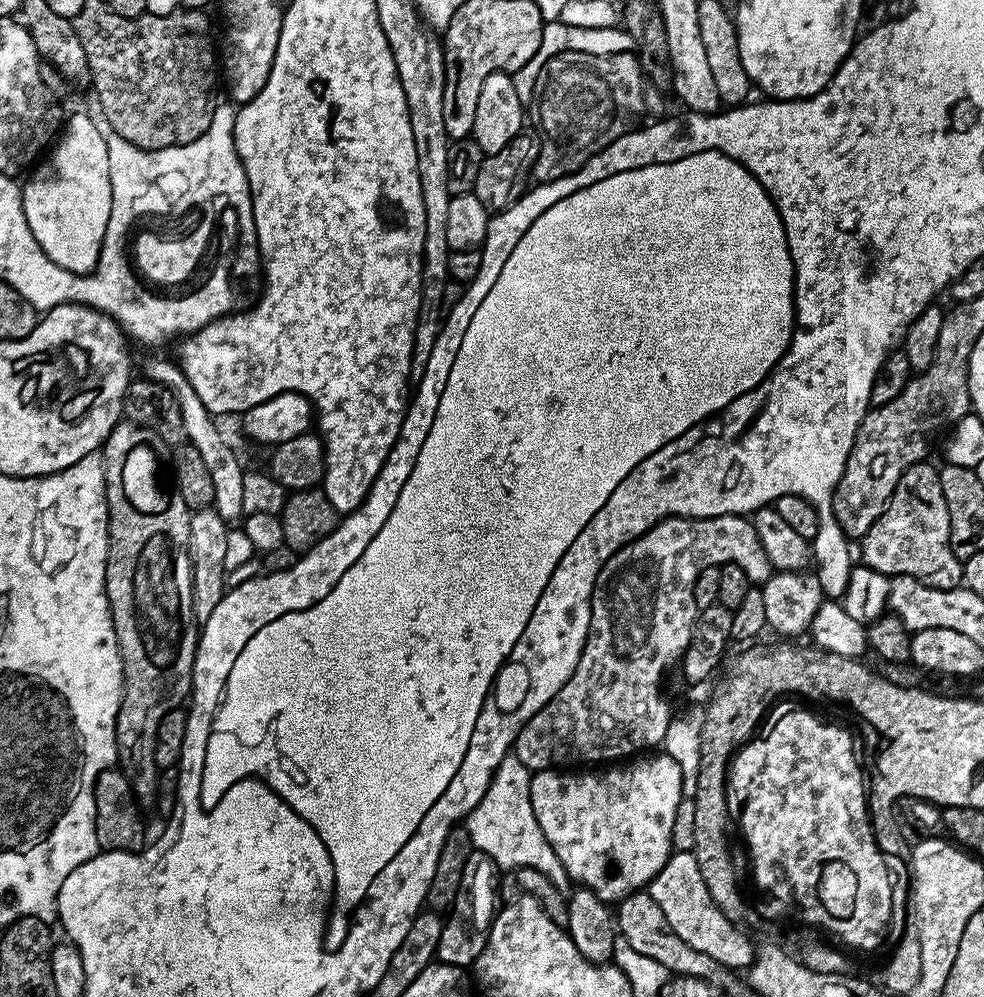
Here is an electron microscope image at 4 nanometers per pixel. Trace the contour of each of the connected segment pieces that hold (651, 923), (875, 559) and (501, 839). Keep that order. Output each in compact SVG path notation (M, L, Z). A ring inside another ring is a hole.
M646 890L632 892L624 900L619 901L614 915L619 935L624 936L626 942L630 942L634 950L638 950L638 954L646 954L646 958L654 958L654 962L666 966L669 974L694 976L711 981L715 981L721 973L723 974L723 965L716 959L710 958L702 951L694 950L694 946L682 942L682 938L678 938L674 930L670 930L670 922L666 922L666 914L662 914L658 902L654 902L654 898Z
M929 462L912 464L900 476L894 494L888 499L884 512L870 526L858 544L858 552L864 555L863 563L883 573L889 578L893 576L909 576L931 588L959 588L964 579L964 565L954 554L950 542L950 510L946 510L946 497L942 495L940 468Z
M509 754L506 758L502 758L486 794L482 794L482 802L478 802L478 806L474 806L472 813L466 817L466 827L472 839L472 846L475 851L488 855L495 862L497 869L533 868L546 874L546 878L550 878L550 882L554 882L554 886L558 886L560 892L567 893L570 881L566 870L562 862L558 862L554 846L546 842L546 834L542 834L542 826L538 826L538 818L534 818L534 806L530 806L531 781L532 772L526 766L522 766L522 762L518 762L516 755Z

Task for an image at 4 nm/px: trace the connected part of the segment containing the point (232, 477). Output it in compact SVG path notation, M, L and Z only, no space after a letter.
M148 360L144 364L143 375L155 384L160 384L163 388L169 388L172 396L176 400L176 405L180 408L180 417L184 422L183 435L187 443L202 454L202 462L206 462L206 470L210 470L210 479L214 482L214 507L216 513L223 520L229 522L239 521L245 515L242 506L242 478L244 477L245 465L240 465L240 460L236 457L236 452L224 441L222 433L216 429L217 421L211 412L202 406L202 398L194 394L194 386L186 378L186 374L181 370L179 363L172 360Z

